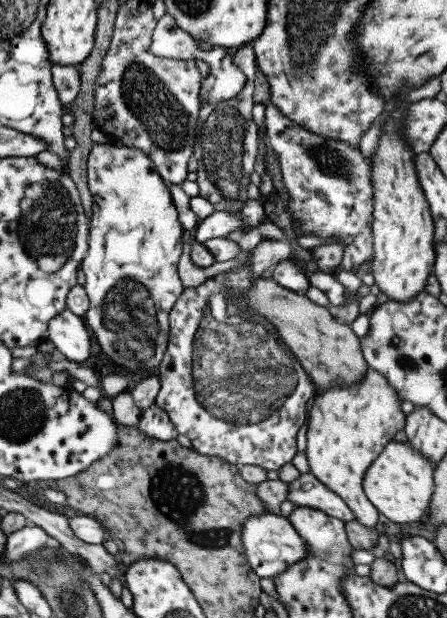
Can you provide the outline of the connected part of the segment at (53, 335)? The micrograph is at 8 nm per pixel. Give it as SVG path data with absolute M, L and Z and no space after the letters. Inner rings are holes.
M64 309L47 325L46 340L70 361L84 362L90 357L92 335L83 319Z

